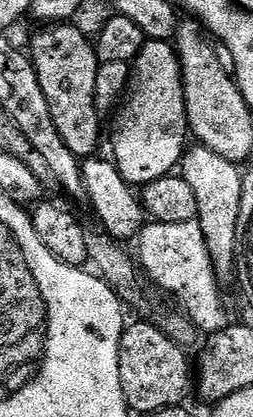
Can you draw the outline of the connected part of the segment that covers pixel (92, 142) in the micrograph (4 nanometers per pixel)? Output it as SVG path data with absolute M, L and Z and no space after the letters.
M57 23L45 27L42 33L33 37L33 53L31 60L37 70L39 87L43 87L43 95L47 95L47 103L51 107L51 119L55 119L55 128L63 135L63 143L71 147L71 151L79 159L88 159L98 152L97 144L101 141L101 117L95 103L95 75L97 74L97 51L92 40L89 41L76 29L73 23Z

